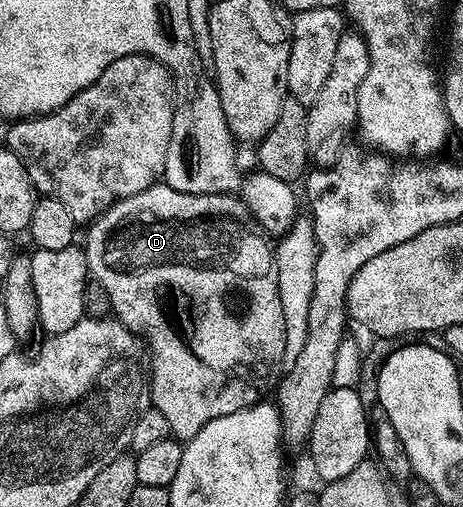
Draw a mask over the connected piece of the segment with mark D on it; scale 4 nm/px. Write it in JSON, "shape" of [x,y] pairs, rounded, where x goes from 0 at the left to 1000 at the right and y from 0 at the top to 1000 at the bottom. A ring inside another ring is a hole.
{"shape":[[[341,357],[328,369],[309,373],[309,381],[292,381],[283,389],[244,400],[220,424],[212,424],[199,440],[190,442],[186,456],[192,458],[184,464],[179,493],[188,507],[194,544],[207,558],[222,562],[222,570],[231,570],[231,586],[240,586],[242,619],[248,627],[266,643],[302,657],[317,675],[317,688],[326,698],[326,795],[343,807],[343,815],[352,815],[352,822],[361,822],[361,838],[371,864],[404,870],[421,862],[421,854],[430,854],[430,846],[438,846],[447,830],[464,822],[490,822],[490,815],[516,815],[516,807],[527,803],[546,803],[579,781],[572,779],[579,771],[583,777],[620,708],[613,680],[620,663],[613,647],[611,604],[603,594],[603,554],[596,542],[592,489],[585,479],[581,483],[583,473],[557,454],[555,436],[538,418],[538,402],[527,391],[510,383],[387,381],[387,373],[369,373],[352,357]],[[501,574],[514,574],[525,588],[538,590],[538,615],[523,629],[503,621],[492,594],[486,592],[486,582],[499,580]]]}

